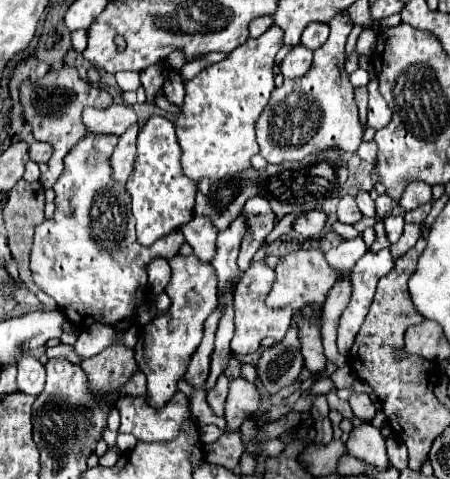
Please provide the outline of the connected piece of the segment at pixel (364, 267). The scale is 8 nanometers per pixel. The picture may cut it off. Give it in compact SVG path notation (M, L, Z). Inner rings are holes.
M382 249L378 253L364 253L362 259L352 267L350 281L352 281L352 297L346 311L340 317L338 325L338 351L346 355L354 343L354 337L370 309L374 289L380 277L388 275L394 267L390 249Z

